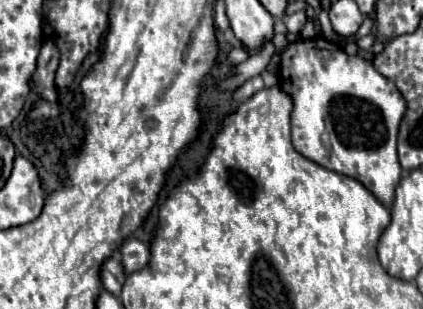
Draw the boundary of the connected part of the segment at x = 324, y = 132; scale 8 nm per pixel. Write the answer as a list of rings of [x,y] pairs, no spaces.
[[[325,37],[299,39],[287,45],[281,53],[279,63],[279,85],[293,97],[291,113],[291,133],[293,147],[307,159],[319,163],[321,167],[353,177],[363,183],[385,207],[391,207],[395,187],[401,179],[401,165],[397,159],[397,129],[405,113],[405,99],[397,87],[375,71],[373,63],[355,55],[347,55],[339,43],[327,41]]]

